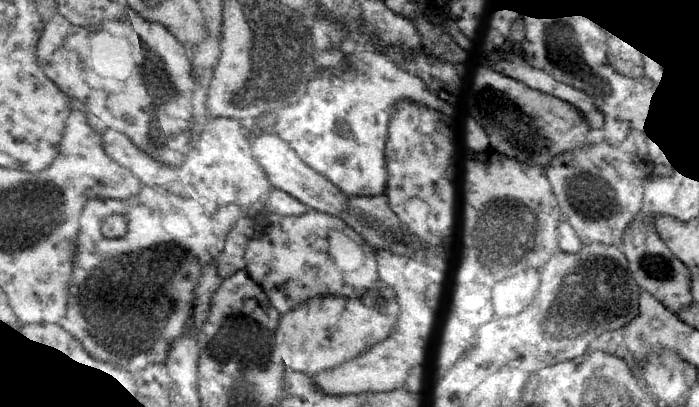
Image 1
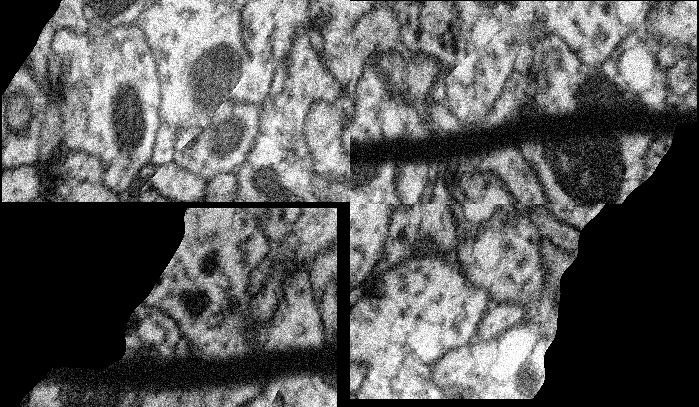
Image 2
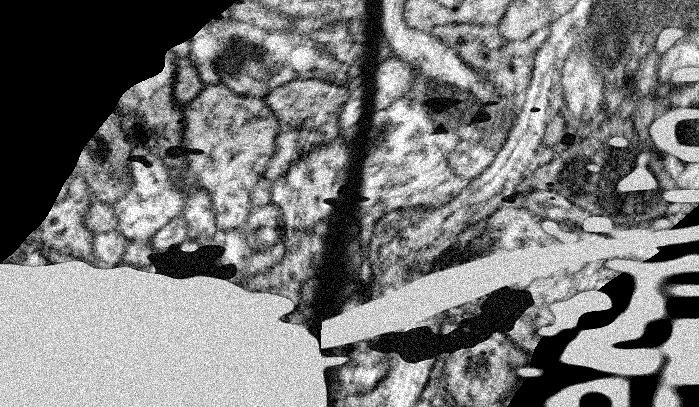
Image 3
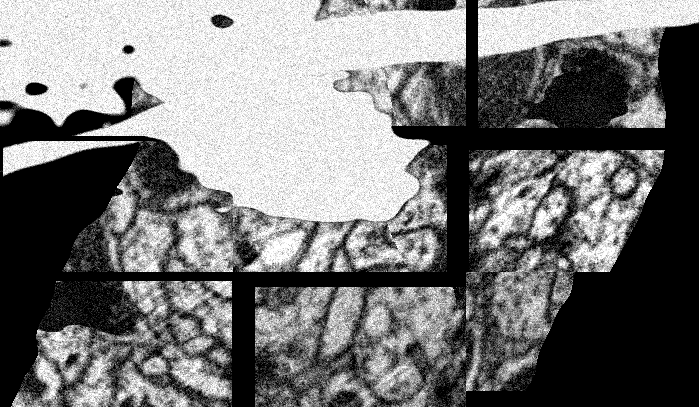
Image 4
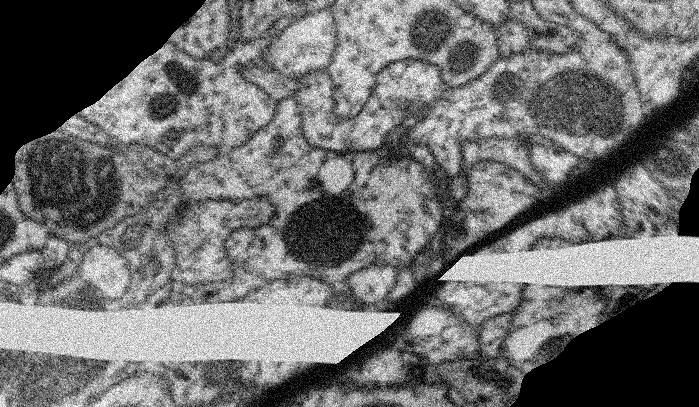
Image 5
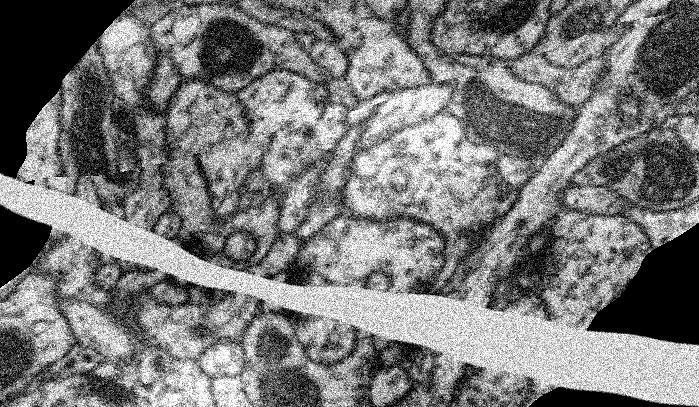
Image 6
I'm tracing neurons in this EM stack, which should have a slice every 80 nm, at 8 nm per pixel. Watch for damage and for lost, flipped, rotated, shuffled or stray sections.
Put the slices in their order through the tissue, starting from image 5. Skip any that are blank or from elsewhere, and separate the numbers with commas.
5, 2, 3, 6, 1, 4

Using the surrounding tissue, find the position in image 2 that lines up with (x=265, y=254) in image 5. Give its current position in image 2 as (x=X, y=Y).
(x=391, y=110)

